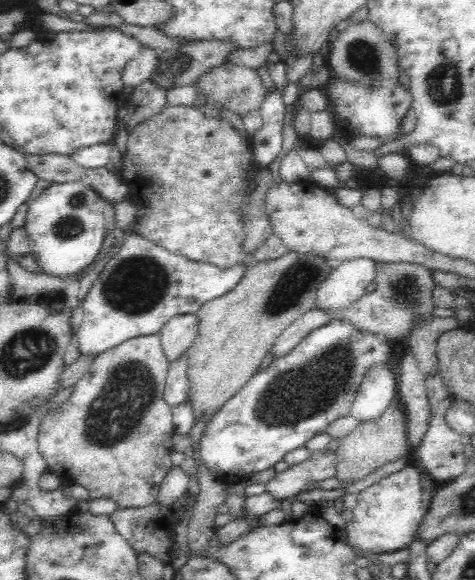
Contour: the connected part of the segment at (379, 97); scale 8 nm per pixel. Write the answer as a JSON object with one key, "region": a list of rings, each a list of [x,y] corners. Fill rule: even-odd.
{"region":[[[330,78],[323,87],[333,105],[334,120],[342,121],[341,126],[357,129],[362,135],[377,136],[379,138],[397,138],[400,134],[400,122],[408,108],[412,108],[412,98],[409,91],[405,91],[400,84],[385,86],[377,90],[363,88],[359,84],[349,84],[342,78]]]}

